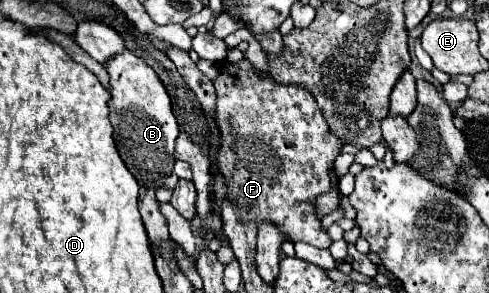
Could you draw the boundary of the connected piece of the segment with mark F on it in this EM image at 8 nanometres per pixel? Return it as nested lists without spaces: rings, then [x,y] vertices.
[[[249,60],[225,62],[219,68],[215,84],[215,122],[219,126],[221,144],[217,152],[217,168],[225,178],[227,198],[235,204],[241,222],[255,222],[257,226],[267,222],[279,228],[279,232],[291,242],[307,242],[317,248],[329,248],[331,238],[321,226],[315,202],[321,194],[333,188],[331,170],[335,158],[341,154],[343,140],[337,138],[325,122],[317,102],[297,84],[277,84],[267,76],[261,76]]]

